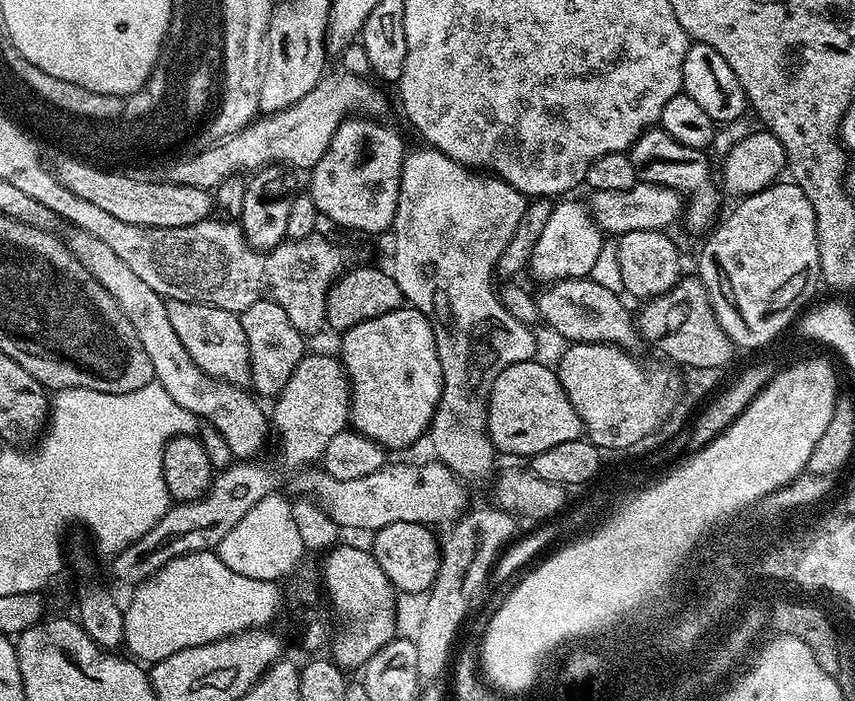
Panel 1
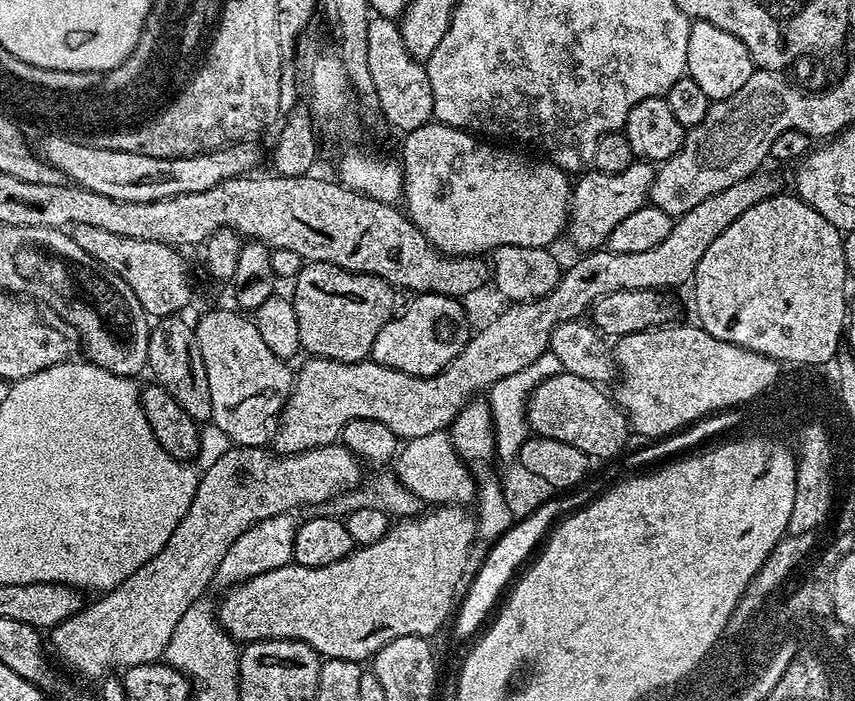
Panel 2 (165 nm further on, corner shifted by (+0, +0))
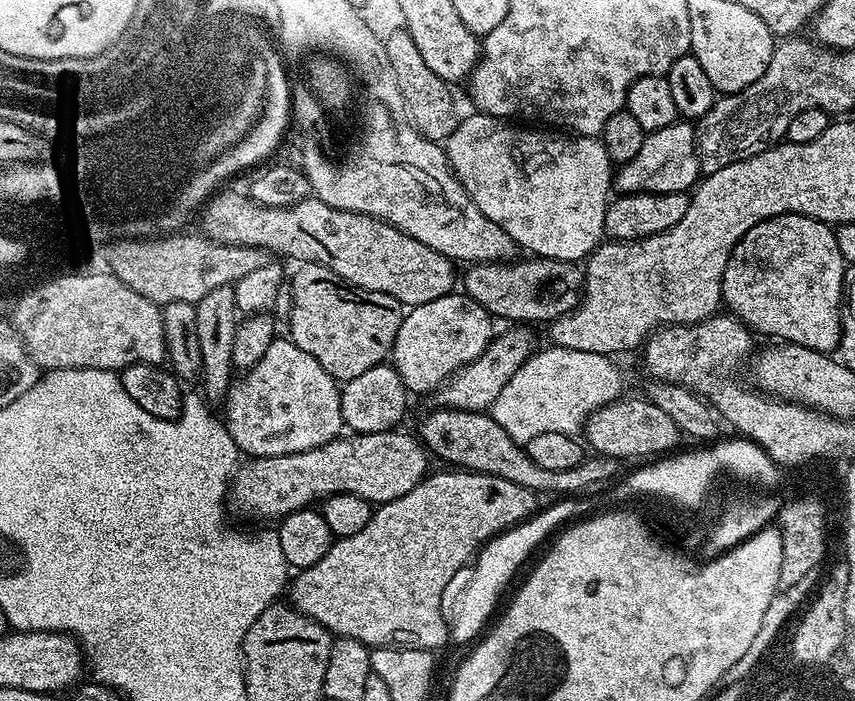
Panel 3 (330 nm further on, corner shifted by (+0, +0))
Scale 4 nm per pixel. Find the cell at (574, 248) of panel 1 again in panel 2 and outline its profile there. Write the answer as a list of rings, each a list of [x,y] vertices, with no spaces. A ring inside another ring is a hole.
[[[634,162],[625,172],[618,174],[585,171],[579,177],[581,180],[575,181],[572,189],[566,225],[567,239],[572,239],[573,246],[581,248],[579,251],[584,254],[603,249],[608,243],[610,230],[614,230],[614,226],[622,222],[622,218],[634,214],[634,210],[645,207],[648,191],[652,188],[653,175],[653,165],[648,162]]]

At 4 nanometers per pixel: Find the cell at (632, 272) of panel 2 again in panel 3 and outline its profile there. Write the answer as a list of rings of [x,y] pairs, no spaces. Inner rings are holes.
[[[508,326],[504,333],[493,335],[492,340],[466,366],[462,366],[453,376],[448,377],[434,393],[435,403],[441,408],[457,408],[458,410],[470,410],[471,412],[482,412],[491,409],[493,402],[502,396],[502,386],[514,378],[514,374],[527,362],[534,351],[532,345],[531,327]]]

